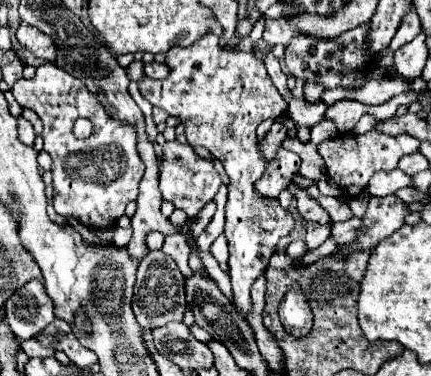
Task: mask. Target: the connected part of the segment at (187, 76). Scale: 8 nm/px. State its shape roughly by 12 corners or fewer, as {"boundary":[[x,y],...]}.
{"boundary":[[211,31],[139,91],[225,167],[233,305],[295,225],[253,183],[255,129],[287,101],[265,63]]}

